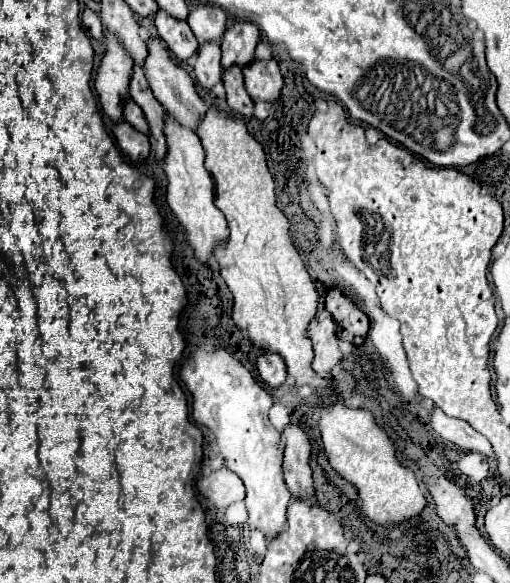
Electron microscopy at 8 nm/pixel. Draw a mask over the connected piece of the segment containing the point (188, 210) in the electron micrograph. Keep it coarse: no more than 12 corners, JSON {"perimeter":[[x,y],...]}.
{"perimeter":[[167,117],[167,203],[199,263],[229,237],[199,137]]}

